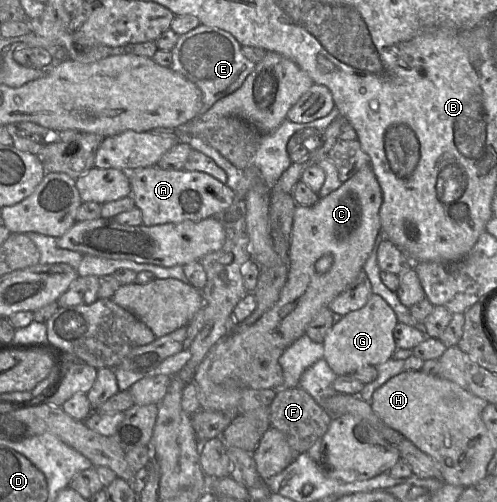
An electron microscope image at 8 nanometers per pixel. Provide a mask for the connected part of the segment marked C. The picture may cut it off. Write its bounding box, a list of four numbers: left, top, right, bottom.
[209,165,383,390]

